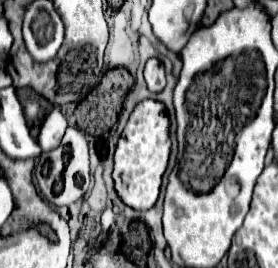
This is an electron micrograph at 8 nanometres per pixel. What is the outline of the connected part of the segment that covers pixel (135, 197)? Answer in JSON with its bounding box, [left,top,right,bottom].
[114,100,170,210]

